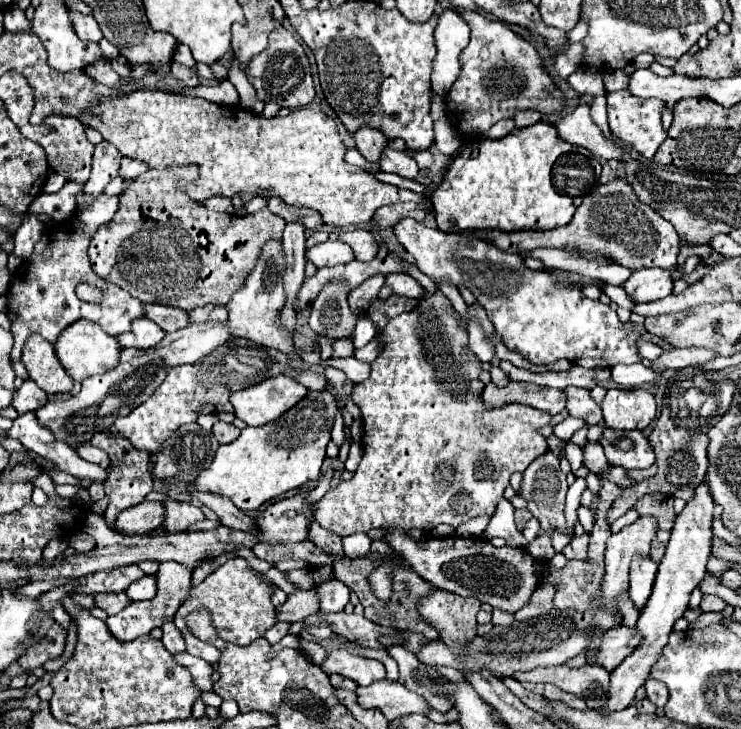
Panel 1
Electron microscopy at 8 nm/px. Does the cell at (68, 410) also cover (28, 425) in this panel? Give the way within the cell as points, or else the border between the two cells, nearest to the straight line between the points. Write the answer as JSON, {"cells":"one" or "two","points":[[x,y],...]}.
{"cells":"two","points":[[33,413],[38,418],[39,423],[43,427],[50,428],[58,440],[62,440],[62,442],[66,442],[71,447],[76,448]]}

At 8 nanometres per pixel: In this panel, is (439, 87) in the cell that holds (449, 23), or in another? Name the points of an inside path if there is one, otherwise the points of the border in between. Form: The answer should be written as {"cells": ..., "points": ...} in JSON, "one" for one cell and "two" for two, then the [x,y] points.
{"cells":"one","points":[[449,55]]}

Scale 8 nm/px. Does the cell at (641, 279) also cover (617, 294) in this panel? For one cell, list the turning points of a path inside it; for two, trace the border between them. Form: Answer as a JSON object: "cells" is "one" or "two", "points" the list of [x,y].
{"cells":"two","points":[[622,285],[624,287],[624,290],[626,290],[627,295],[630,296],[630,298],[634,300],[634,302],[636,303]]}

